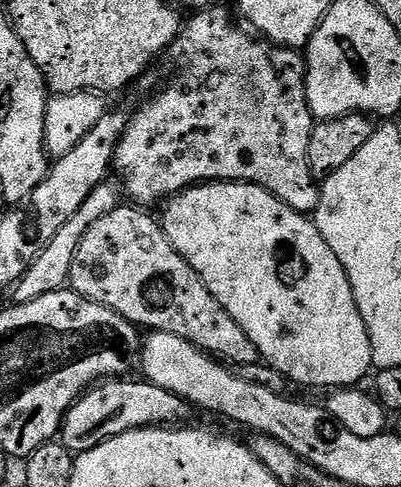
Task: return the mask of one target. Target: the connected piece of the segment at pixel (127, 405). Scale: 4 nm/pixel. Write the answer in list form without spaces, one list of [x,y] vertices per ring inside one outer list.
[[[111,377],[102,380],[101,383],[95,383],[94,386],[86,390],[70,406],[62,422],[60,441],[75,456],[82,455],[85,451],[96,449],[96,445],[100,445],[112,437],[120,437],[120,433],[128,433],[141,427],[165,427],[167,425],[177,424],[179,421],[189,420],[186,418],[192,414],[192,408],[189,403],[184,401],[184,397],[176,397],[176,393],[168,393],[168,389],[160,389],[160,385],[147,383],[141,377],[135,377],[135,379],[130,378]]]

